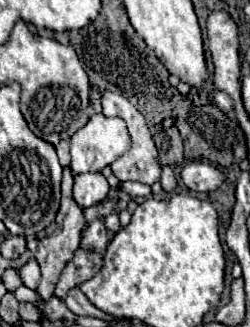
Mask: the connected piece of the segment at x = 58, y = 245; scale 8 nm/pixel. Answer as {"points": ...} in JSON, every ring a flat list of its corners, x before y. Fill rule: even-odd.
{"points":[[66,168,64,170,64,178,62,178,62,200,60,200,60,210,58,210,58,214,56,214,56,230,50,234,50,236,46,236,46,238,36,238,36,240,32,240,32,242,28,242,28,250,32,250,32,254,34,254,34,258,38,260,38,264,40,264,40,270,42,270,42,278,40,278,40,284,38,284,38,288,36,288,36,292,40,294,40,298,44,300,44,302,48,302,52,296,54,296,54,286,56,286,56,282,58,282,58,274,62,272,62,268,66,266,66,262,72,258,72,254,74,254,74,250,78,248,78,244,80,244,80,238,82,238,82,234,80,234,80,230,84,228,84,216,82,216,82,208,74,202,74,198,72,198,72,172,70,172,70,168]]}

